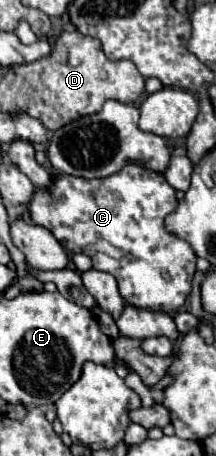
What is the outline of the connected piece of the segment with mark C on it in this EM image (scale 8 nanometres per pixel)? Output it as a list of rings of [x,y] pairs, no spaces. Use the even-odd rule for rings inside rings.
[[[126,164],[122,172],[102,180],[62,174],[52,182],[50,192],[36,190],[28,210],[32,222],[48,228],[68,252],[82,252],[92,258],[96,270],[110,272],[118,280],[126,304],[170,314],[184,304],[196,272],[196,254],[192,248],[164,228],[164,218],[174,212],[176,206],[176,190],[164,176],[140,164]],[[98,240],[128,252],[132,258],[112,258],[98,252],[94,248]]]

